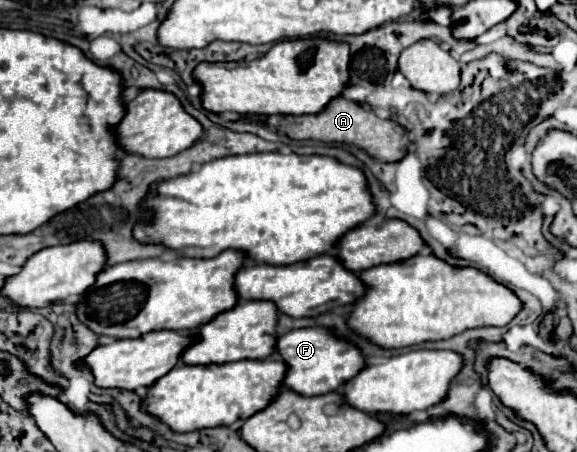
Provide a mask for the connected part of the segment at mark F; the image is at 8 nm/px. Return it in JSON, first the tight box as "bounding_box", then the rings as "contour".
{"bounding_box":[276,328,364,396],"contour":[[[326,328],[290,330],[278,338],[276,350],[286,364],[282,386],[292,388],[302,396],[318,396],[338,390],[338,384],[342,384],[342,380],[350,380],[350,376],[354,376],[354,372],[358,372],[364,364],[364,358],[356,346],[332,336]]]}

